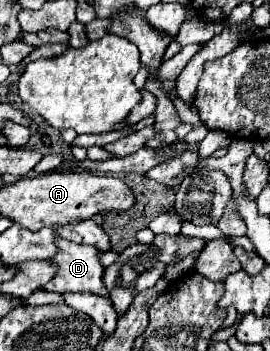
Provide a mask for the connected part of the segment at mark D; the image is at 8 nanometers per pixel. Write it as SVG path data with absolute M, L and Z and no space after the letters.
M55 239L57 253L51 257L51 263L57 267L55 277L43 285L45 291L57 293L95 293L107 297L103 289L103 267L99 263L99 251L87 245L79 245L67 239Z

